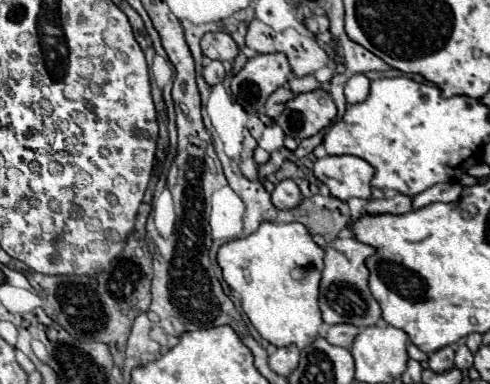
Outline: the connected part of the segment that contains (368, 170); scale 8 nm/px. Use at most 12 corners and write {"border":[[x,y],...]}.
{"border":[[354,155],[314,163],[320,179],[340,201],[370,199],[374,167]]}

